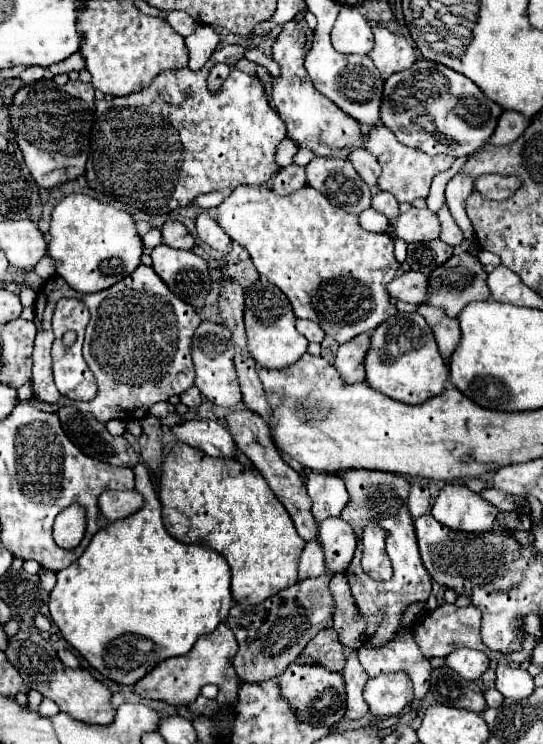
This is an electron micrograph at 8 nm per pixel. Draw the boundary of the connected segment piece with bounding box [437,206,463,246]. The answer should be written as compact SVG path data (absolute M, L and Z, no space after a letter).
M443 206L439 212L437 212L439 220L441 220L441 226L443 226L443 232L441 232L441 240L449 246L459 246L463 242L463 232L459 230L459 226L455 224L451 212L447 206Z

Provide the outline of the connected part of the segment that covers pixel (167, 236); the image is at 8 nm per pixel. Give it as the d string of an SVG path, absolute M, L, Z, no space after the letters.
M165 222L161 228L163 232L163 242L171 248L181 248L181 250L193 250L195 248L195 238L189 234L185 224L181 222Z

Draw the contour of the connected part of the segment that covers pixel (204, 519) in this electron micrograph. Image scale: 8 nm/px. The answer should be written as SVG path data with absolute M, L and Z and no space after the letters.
M177 442L163 464L159 486L159 500L163 504L163 522L169 534L187 544L201 544L217 550L231 566L231 592L239 604L255 606L275 596L277 592L297 582L297 564L305 540L295 532L293 520L285 506L277 500L261 472L231 458L211 458L203 450Z

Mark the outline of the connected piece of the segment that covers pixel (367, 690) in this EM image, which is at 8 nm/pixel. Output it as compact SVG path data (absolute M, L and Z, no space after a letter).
M405 672L381 674L367 680L363 688L363 698L369 704L373 716L397 716L413 700L413 684Z

